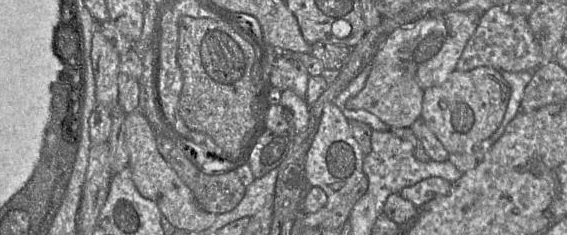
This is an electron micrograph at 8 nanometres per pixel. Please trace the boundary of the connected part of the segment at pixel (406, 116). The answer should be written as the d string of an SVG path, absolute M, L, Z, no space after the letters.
M423 18L409 27L393 31L374 55L370 65L371 71L365 87L356 96L350 98L346 107L350 110L367 110L376 115L391 128L411 127L421 116L424 90L417 80L405 70L405 47L415 40L430 18Z

